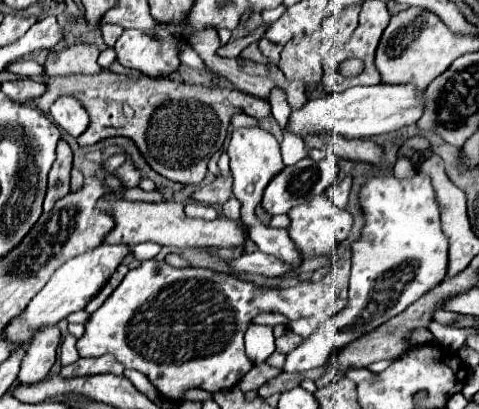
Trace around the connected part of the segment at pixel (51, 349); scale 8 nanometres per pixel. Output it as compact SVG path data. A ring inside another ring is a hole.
M56 325L44 327L32 337L18 375L18 381L22 385L34 385L48 377L50 367L56 361L58 343L60 343L60 331Z

